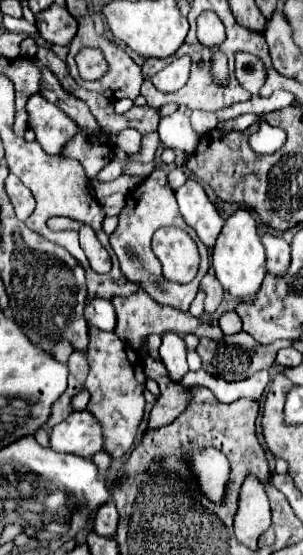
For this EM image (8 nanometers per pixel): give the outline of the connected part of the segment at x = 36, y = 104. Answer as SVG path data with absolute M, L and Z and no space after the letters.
M32 96L26 108L30 114L30 128L36 132L36 140L46 154L60 154L66 142L76 136L76 122L72 122L72 118L68 118L44 96Z

